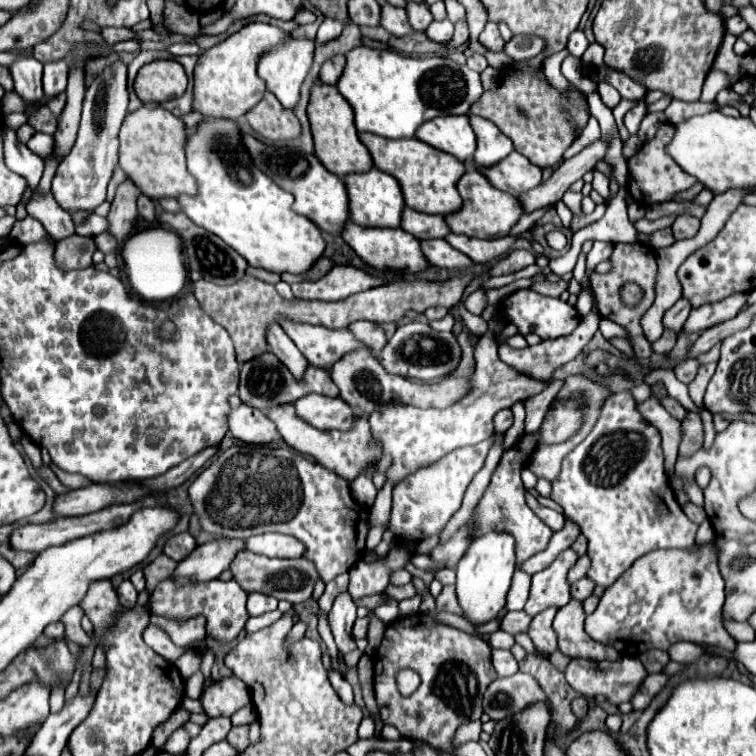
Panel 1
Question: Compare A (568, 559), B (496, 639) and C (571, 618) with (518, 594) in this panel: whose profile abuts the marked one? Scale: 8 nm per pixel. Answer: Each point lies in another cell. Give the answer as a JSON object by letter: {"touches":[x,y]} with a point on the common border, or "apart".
{"A":{"touches":[528,592]},"B":"apart","C":"apart"}

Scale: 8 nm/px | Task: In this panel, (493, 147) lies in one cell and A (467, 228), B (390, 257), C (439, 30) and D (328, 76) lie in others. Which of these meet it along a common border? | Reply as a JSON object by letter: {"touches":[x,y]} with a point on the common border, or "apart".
{"A":{"touches":[475,166]},"B":"apart","C":"apart","D":"apart"}

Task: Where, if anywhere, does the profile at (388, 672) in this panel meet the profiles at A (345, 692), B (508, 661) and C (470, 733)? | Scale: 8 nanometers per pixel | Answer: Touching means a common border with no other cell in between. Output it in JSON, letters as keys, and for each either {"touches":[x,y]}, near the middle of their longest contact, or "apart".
{"A":"apart","B":{"touches":[492,662]},"C":{"touches":[459,727]}}

